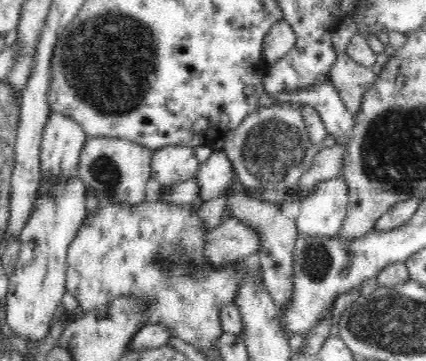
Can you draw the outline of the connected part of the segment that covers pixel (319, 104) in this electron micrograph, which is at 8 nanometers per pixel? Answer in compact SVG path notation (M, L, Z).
M329 81L321 83L321 85L314 87L314 89L302 90L300 93L279 93L277 97L279 103L289 102L303 106L312 106L319 113L330 136L337 139L337 145L347 146L350 142L353 135L354 115L347 110L347 107L341 100L339 91Z

